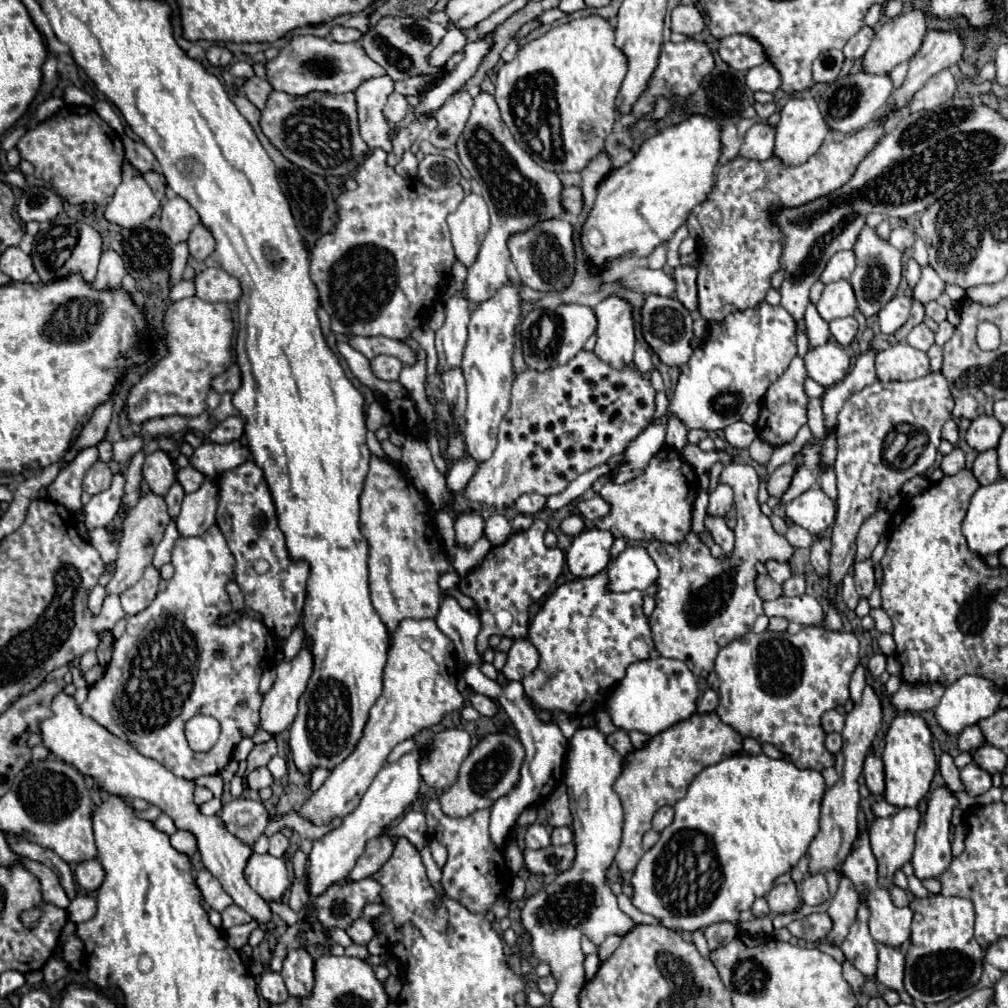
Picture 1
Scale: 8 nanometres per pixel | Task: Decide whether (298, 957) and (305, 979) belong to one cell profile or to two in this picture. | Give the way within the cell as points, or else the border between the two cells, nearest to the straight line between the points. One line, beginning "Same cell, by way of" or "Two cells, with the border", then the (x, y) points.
Same cell, by way of (304, 967)

